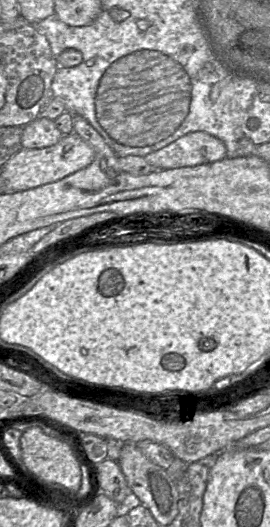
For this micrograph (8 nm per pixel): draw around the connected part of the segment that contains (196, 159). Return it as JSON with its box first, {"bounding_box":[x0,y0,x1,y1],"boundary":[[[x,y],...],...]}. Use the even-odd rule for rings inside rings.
{"bounding_box":[144,131,227,169],"boundary":[[[203,131],[188,133],[144,159],[157,169],[191,167],[220,161],[227,156],[225,144]]]}

